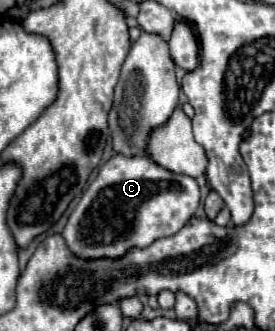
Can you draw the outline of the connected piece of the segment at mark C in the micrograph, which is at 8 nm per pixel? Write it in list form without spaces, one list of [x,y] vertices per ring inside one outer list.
[[[115,154],[101,166],[97,178],[83,192],[79,204],[75,206],[75,210],[67,220],[63,238],[67,240],[67,246],[81,258],[119,258],[129,248],[135,246],[145,248],[157,238],[177,234],[195,214],[197,206],[199,206],[199,186],[195,178],[163,170],[159,164],[151,162],[151,158],[141,156],[125,158],[121,154]]]

